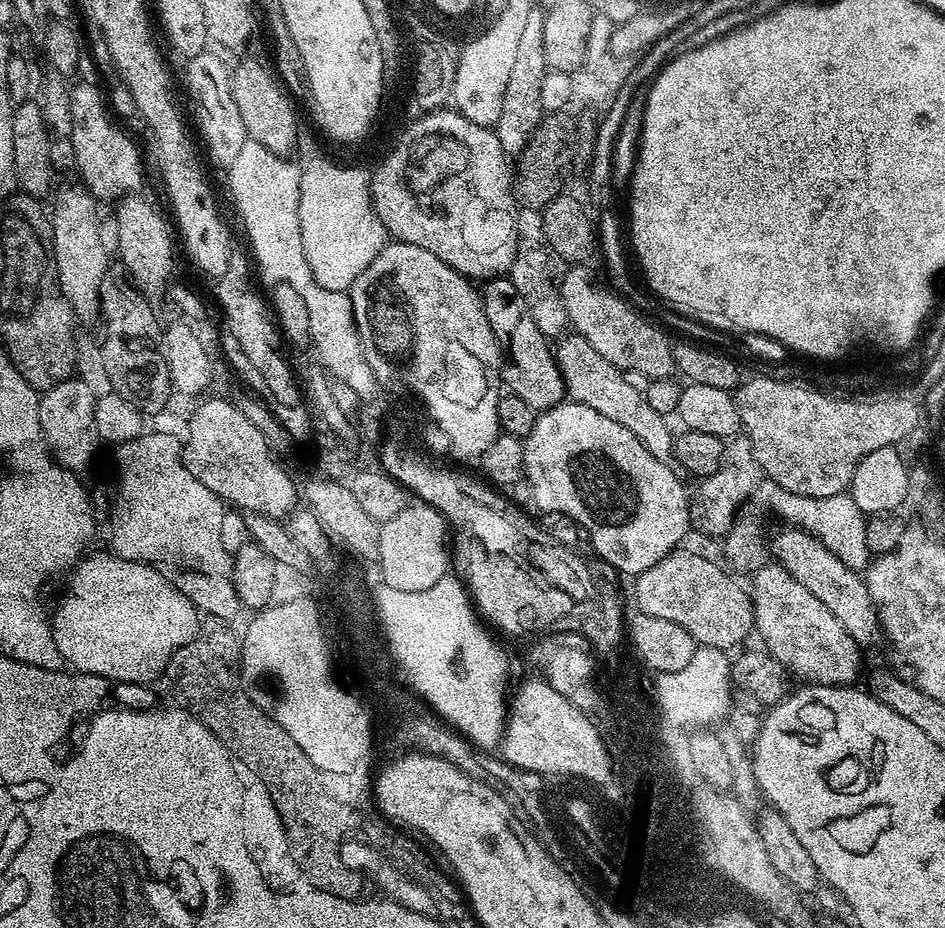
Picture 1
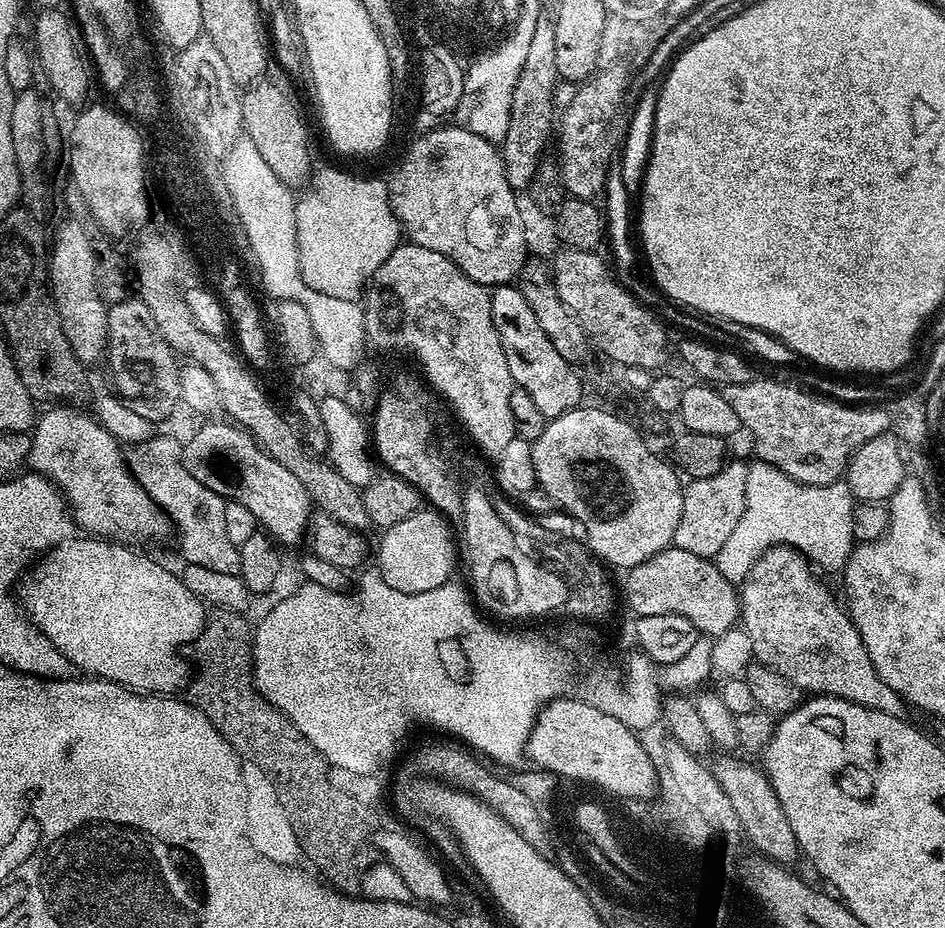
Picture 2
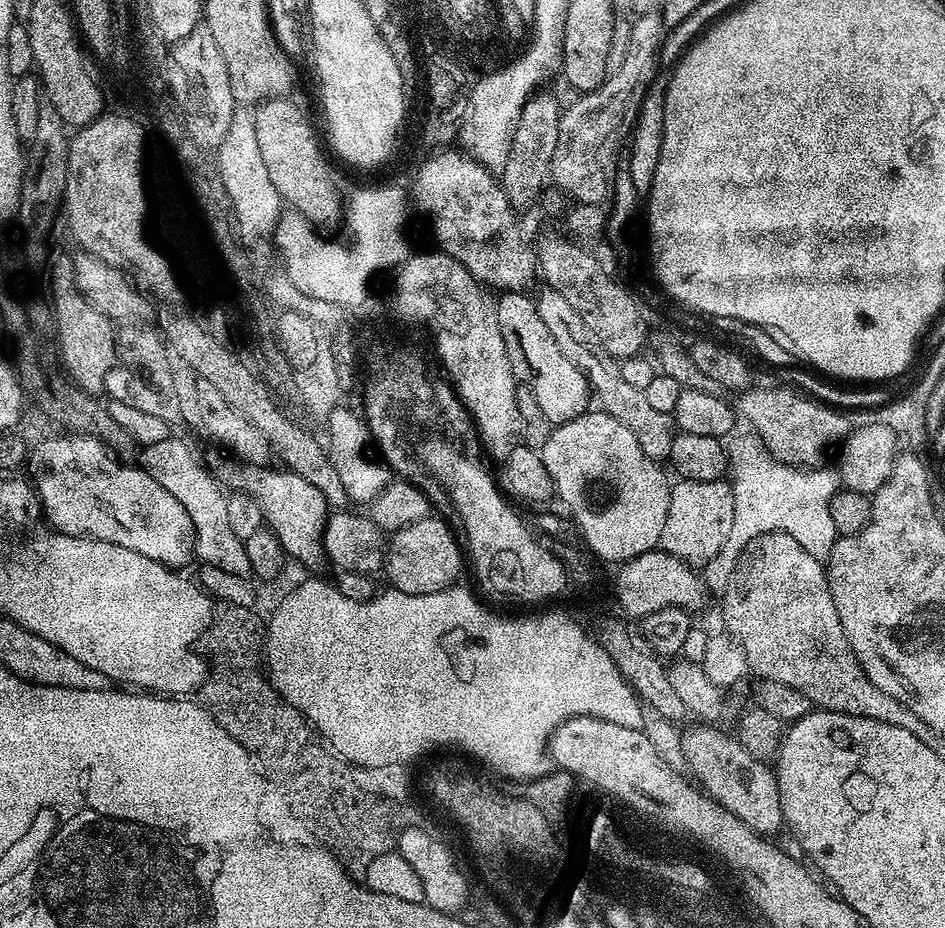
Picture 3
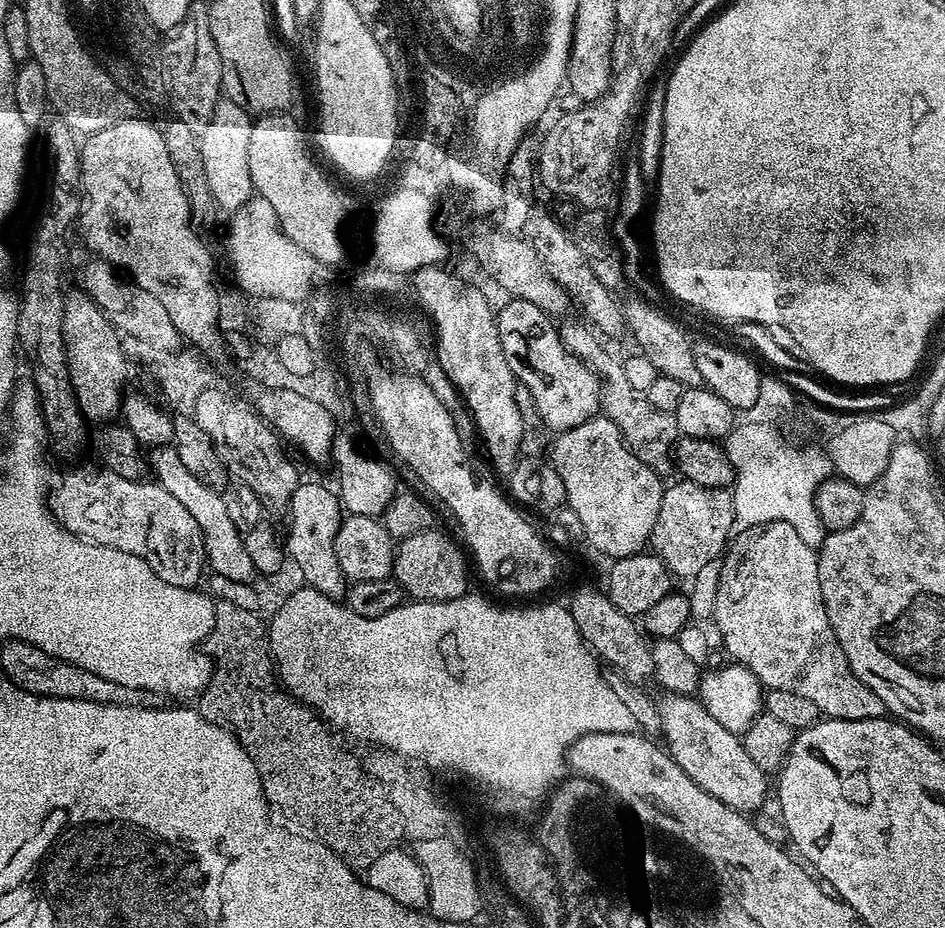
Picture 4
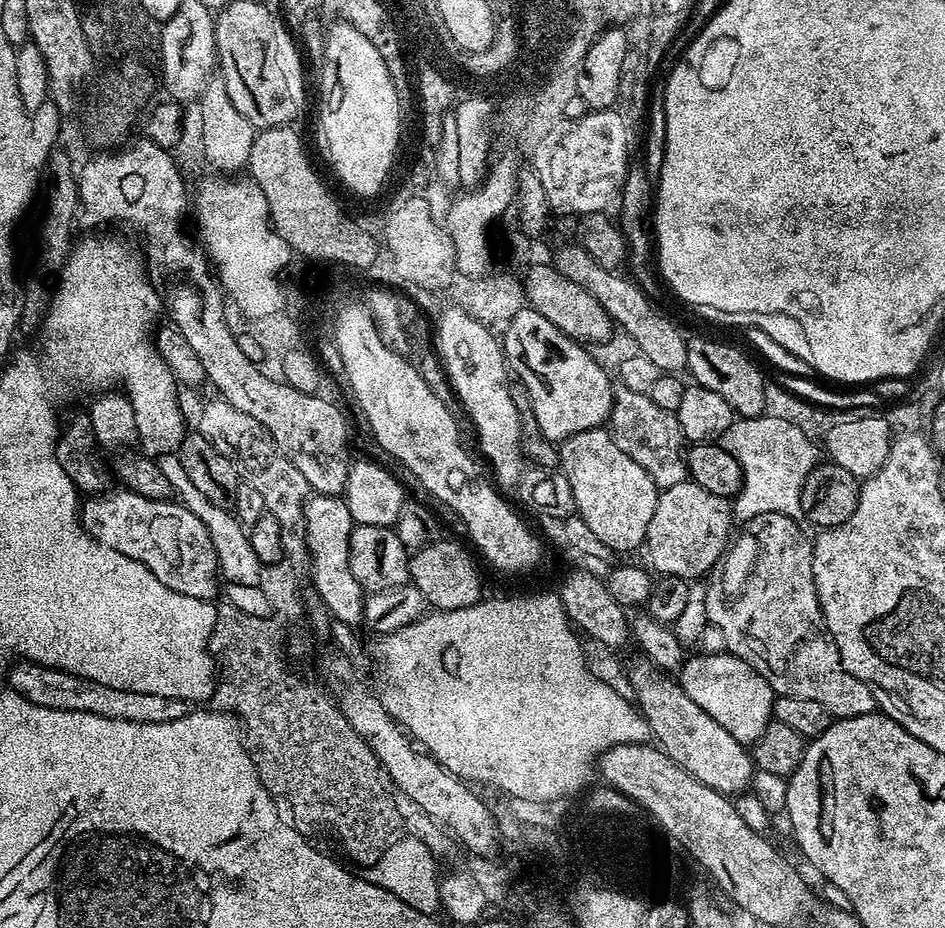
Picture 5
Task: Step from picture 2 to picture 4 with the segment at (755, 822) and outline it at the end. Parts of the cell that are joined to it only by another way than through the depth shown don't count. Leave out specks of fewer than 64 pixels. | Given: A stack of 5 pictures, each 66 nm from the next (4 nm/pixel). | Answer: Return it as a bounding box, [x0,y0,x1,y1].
[658,691,770,814]

